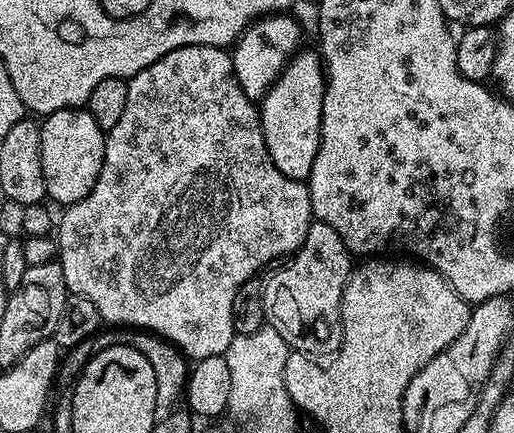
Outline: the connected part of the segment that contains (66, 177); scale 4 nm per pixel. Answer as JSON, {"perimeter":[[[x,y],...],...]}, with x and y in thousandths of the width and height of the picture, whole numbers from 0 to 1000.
{"perimeter":[[[165,247],[91,261],[78,296],[78,376],[86,386],[91,457],[113,478],[144,473],[173,450],[195,404],[206,346],[206,307]]]}

